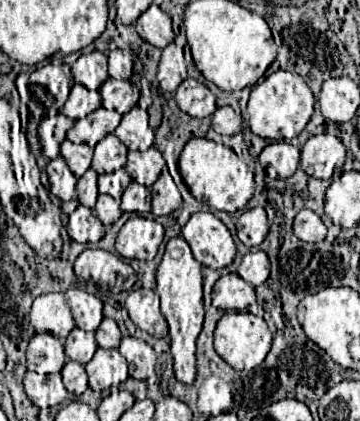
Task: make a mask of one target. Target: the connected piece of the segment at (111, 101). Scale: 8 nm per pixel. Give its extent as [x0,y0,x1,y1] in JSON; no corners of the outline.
[99,79,139,115]

